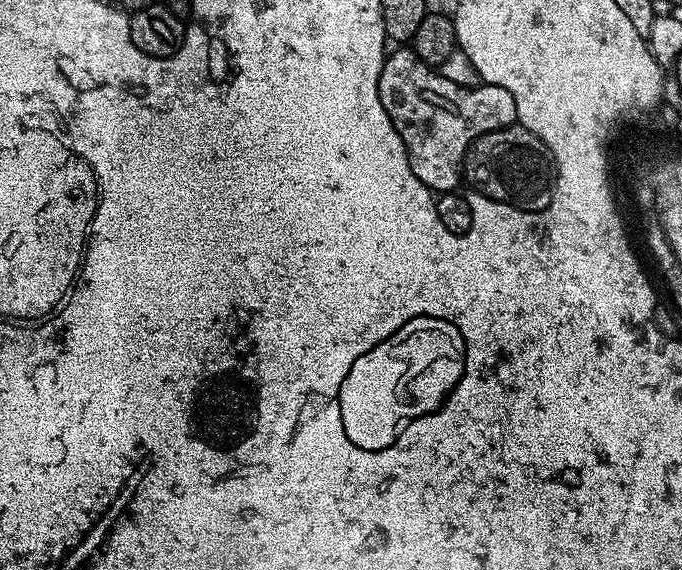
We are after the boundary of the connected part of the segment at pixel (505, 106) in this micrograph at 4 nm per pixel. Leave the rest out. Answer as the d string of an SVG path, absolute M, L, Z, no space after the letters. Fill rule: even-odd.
M400 46L396 53L385 55L382 74L376 77L376 95L384 107L384 115L390 118L392 131L398 133L406 146L408 171L414 173L433 193L456 192L460 184L460 167L464 155L472 143L479 141L487 132L510 128L517 123L514 94L502 86L481 83L479 88L463 88L450 82L433 65L422 62L411 47Z

